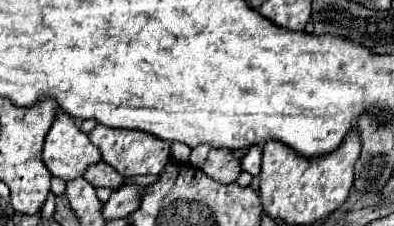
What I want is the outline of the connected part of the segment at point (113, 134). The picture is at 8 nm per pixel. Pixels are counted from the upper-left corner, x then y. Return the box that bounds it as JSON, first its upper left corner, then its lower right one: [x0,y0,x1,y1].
[89,123,169,177]

